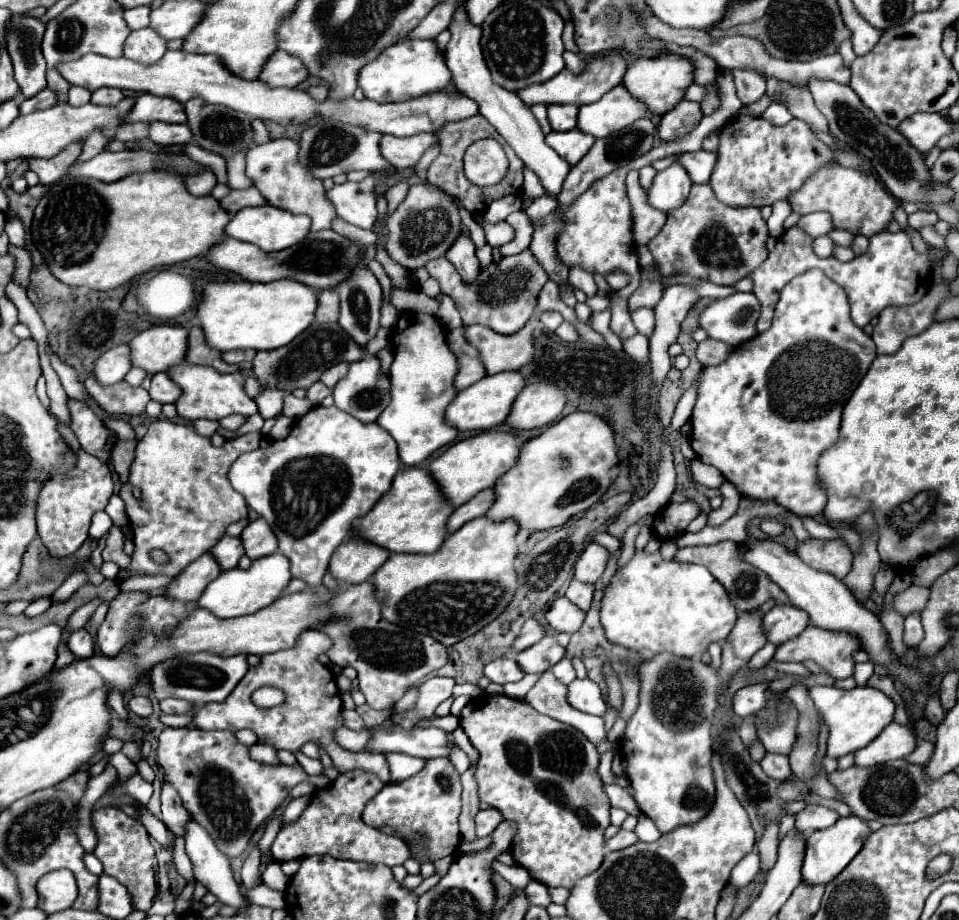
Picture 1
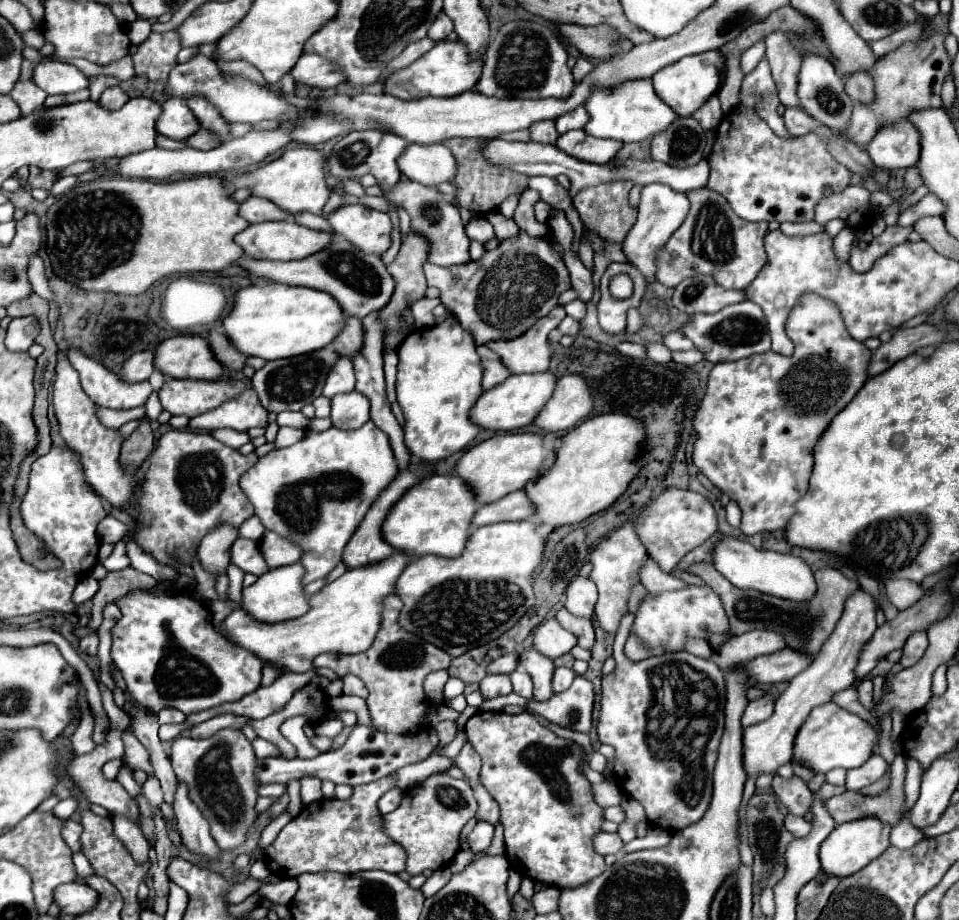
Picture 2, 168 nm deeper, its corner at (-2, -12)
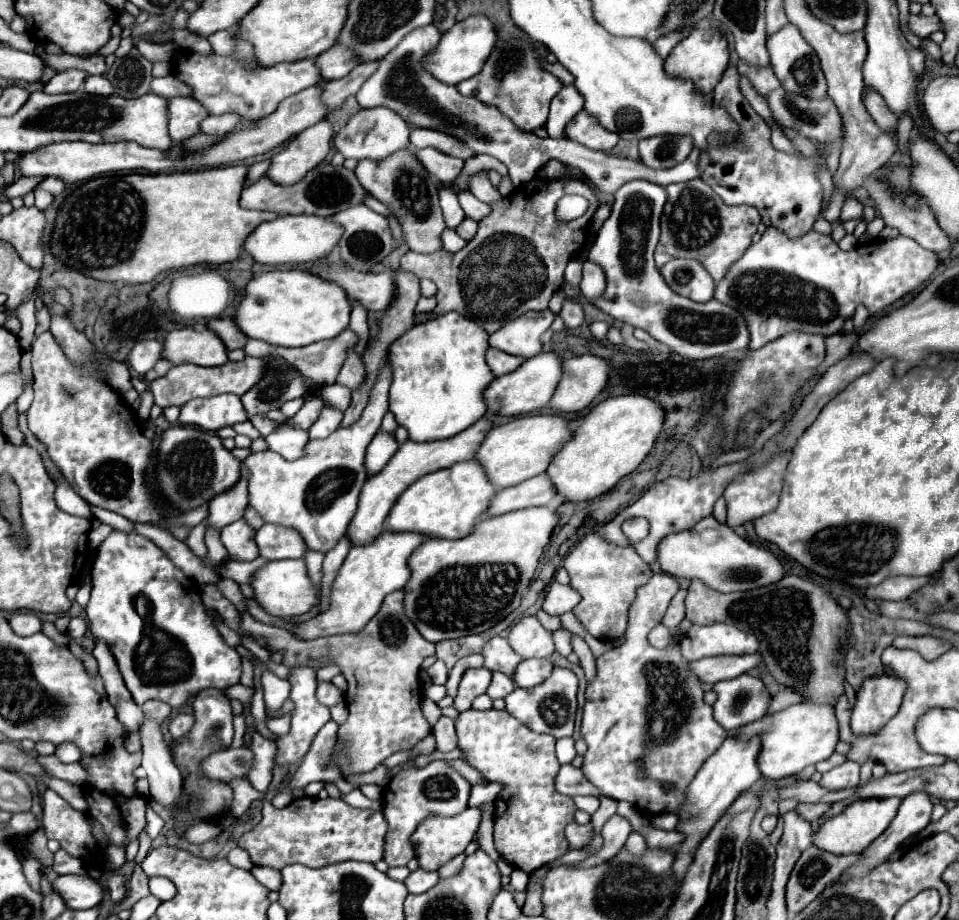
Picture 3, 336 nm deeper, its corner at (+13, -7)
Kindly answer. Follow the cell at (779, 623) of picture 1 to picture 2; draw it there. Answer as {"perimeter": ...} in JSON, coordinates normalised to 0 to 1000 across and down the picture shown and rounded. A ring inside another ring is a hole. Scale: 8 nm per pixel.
{"perimeter":[[[785,685],[777,687],[773,691],[764,691],[760,698],[756,698],[752,704],[746,707],[743,717],[758,728],[762,722],[769,720],[781,720],[796,711],[812,709],[821,702],[816,689],[806,685]]]}

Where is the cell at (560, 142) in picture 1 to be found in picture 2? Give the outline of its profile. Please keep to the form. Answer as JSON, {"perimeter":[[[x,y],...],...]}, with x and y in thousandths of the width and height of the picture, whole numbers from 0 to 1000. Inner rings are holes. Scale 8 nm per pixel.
{"perimeter":[[[597,141],[581,150],[581,157],[585,165],[604,172],[608,176],[618,176],[618,178],[633,178],[637,172],[643,170],[648,163],[648,154],[641,152],[629,152],[610,146],[608,141]]]}

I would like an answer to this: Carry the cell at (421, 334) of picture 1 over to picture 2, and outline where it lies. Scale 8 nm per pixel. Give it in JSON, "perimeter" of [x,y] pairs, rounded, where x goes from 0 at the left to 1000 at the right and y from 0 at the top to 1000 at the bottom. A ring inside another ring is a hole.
{"perimeter":[[[466,346],[449,357],[429,361],[414,378],[414,387],[414,437],[422,452],[420,476],[426,493],[443,504],[454,504],[474,491],[481,491],[502,467],[489,457],[489,446],[504,426],[499,424],[504,400],[499,398],[499,387],[495,385],[495,372],[491,363],[487,363],[487,359],[483,359],[474,347]]]}

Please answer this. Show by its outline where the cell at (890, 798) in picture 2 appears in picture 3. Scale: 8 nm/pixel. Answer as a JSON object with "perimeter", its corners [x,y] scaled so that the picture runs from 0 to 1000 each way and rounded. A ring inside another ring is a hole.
{"perimeter":[[[851,873],[851,875],[832,875],[830,877],[830,884],[838,890],[838,892],[849,892],[853,888],[857,888],[859,884],[863,882],[863,875],[861,873]]]}

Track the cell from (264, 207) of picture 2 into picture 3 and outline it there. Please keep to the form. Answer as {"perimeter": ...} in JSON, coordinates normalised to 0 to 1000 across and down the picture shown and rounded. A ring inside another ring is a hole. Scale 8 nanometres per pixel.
{"perimeter":[[[334,177],[325,186],[321,186],[315,197],[307,201],[288,201],[286,197],[279,195],[279,190],[273,190],[267,199],[257,203],[252,208],[250,223],[254,227],[271,227],[271,229],[286,229],[286,232],[321,232],[321,234],[350,234],[363,225],[369,225],[380,218],[384,210],[380,203],[373,199],[369,186],[361,184],[359,179],[348,182],[344,177]]]}

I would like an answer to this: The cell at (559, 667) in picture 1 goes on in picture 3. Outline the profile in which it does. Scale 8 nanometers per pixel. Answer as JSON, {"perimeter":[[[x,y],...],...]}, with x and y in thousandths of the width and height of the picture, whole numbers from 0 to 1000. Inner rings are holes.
{"perimeter":[[[548,716],[538,725],[534,738],[540,747],[559,747],[571,736],[571,732],[576,732],[576,727],[578,723],[574,716]]]}

